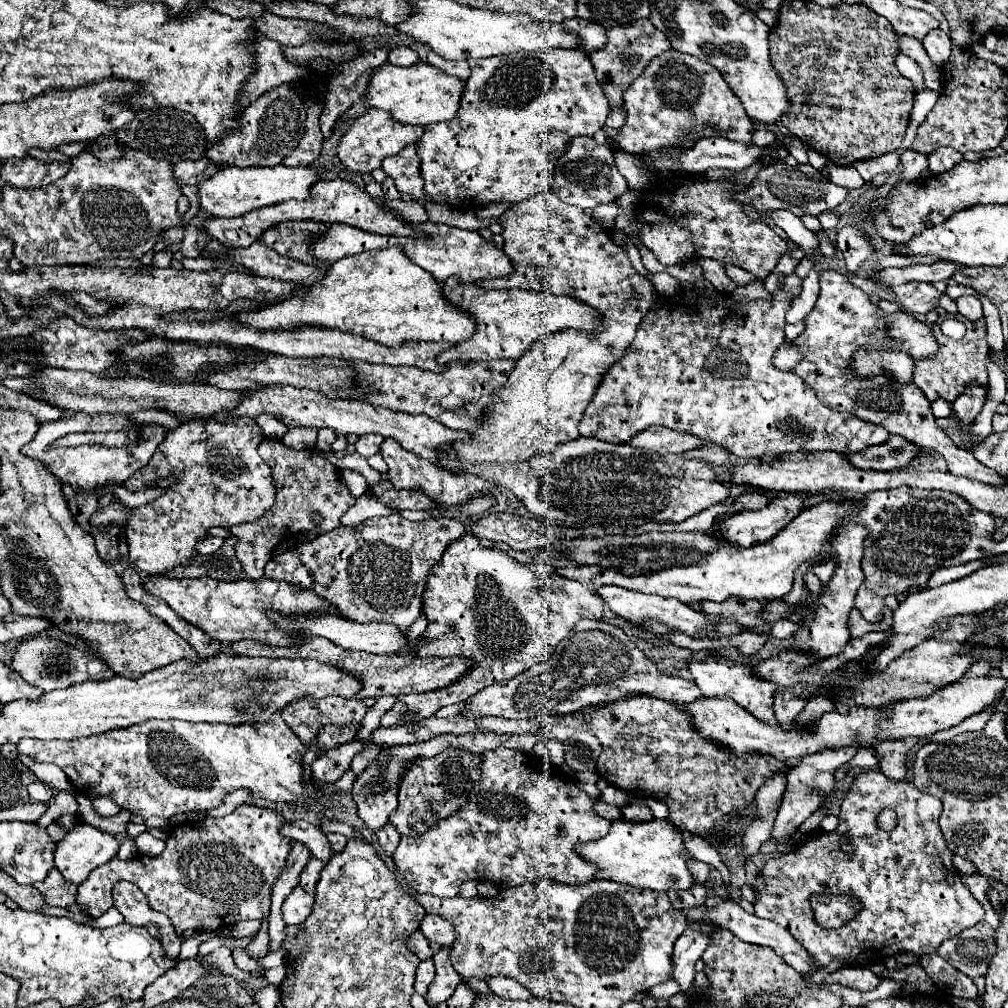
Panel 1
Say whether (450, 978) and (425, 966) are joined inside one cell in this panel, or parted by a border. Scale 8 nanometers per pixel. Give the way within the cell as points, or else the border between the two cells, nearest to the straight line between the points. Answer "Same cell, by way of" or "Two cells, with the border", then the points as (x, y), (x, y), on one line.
Two cells, with the border (426, 998), (428, 986), (430, 986), (435, 976), (435, 964), (432, 959)

